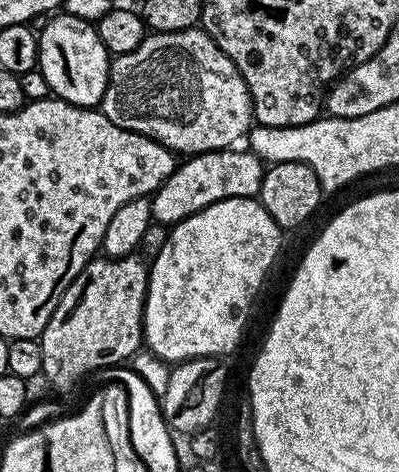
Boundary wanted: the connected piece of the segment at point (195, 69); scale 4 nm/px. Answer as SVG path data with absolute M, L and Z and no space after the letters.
M200 27L175 33L150 33L136 51L117 54L110 62L108 87L102 96L100 111L112 119L116 127L143 133L178 155L231 148L251 132L254 121L254 104L240 71L236 71L236 63L232 63Z

